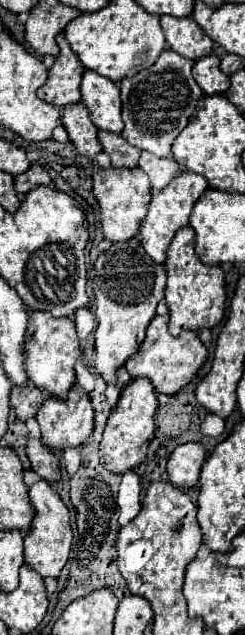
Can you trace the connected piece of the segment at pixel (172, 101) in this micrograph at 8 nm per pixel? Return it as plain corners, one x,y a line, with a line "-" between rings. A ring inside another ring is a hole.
165,50
151,68
119,82
125,122
125,130
121,134
129,144
149,150
157,156
171,156
173,140
191,120
195,104
203,94
191,74
191,68
191,60
179,56
173,50

